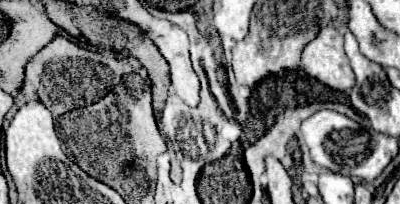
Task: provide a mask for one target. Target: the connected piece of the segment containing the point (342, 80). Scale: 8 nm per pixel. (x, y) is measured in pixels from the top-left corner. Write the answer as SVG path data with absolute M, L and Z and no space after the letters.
M323 27L301 53L301 69L323 85L345 91L355 83L353 69L343 51L343 33L335 27Z

